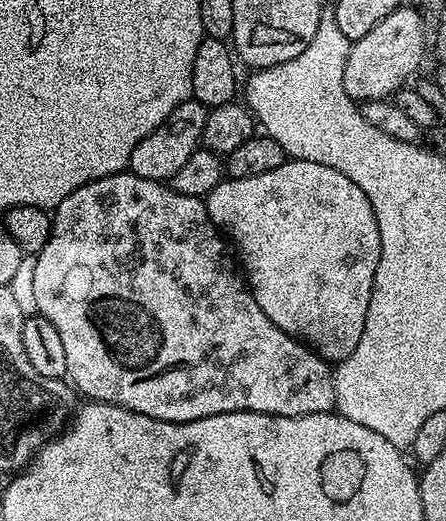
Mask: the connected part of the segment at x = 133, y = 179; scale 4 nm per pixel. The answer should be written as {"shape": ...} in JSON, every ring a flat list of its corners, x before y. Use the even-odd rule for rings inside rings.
{"shape":[[125,171,78,187,78,191,66,195,66,199,56,205,51,219,50,239,33,260,36,262,32,265,32,301,36,304,35,312,54,323,54,328,58,330,62,348,66,351,66,377,77,394,85,393,85,398,93,401,120,405,123,409,163,421,197,421,223,413,269,413,301,417,335,410,336,378,333,366,313,353,303,341,297,341,270,323,270,319,266,319,266,311,254,303,252,290,242,280,233,254,224,250,225,238,210,219,201,198,182,195,174,191,171,184,142,179,131,171]]}

